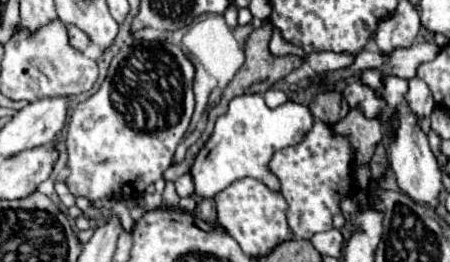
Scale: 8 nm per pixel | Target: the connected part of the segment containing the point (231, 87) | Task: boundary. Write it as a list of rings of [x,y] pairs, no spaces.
[[[264,21],[264,25],[262,25],[262,27],[258,27],[258,29],[254,29],[254,31],[250,33],[250,37],[248,37],[248,41],[246,41],[246,47],[244,47],[246,61],[244,61],[242,69],[238,71],[238,75],[236,75],[236,77],[228,83],[228,87],[224,89],[220,103],[218,103],[218,105],[210,111],[210,115],[208,115],[210,119],[208,119],[208,129],[206,129],[206,131],[212,131],[214,121],[216,121],[220,115],[224,115],[224,113],[226,113],[228,103],[230,103],[230,99],[232,99],[232,97],[236,97],[236,95],[244,95],[244,93],[258,93],[258,91],[264,91],[264,85],[268,85],[268,83],[270,83],[270,87],[272,87],[278,79],[286,77],[290,71],[294,71],[296,67],[300,67],[300,65],[302,65],[302,59],[300,59],[300,57],[296,57],[296,55],[274,57],[274,55],[270,53],[270,49],[268,49],[270,37],[272,37],[272,23],[270,23],[270,21]]]

